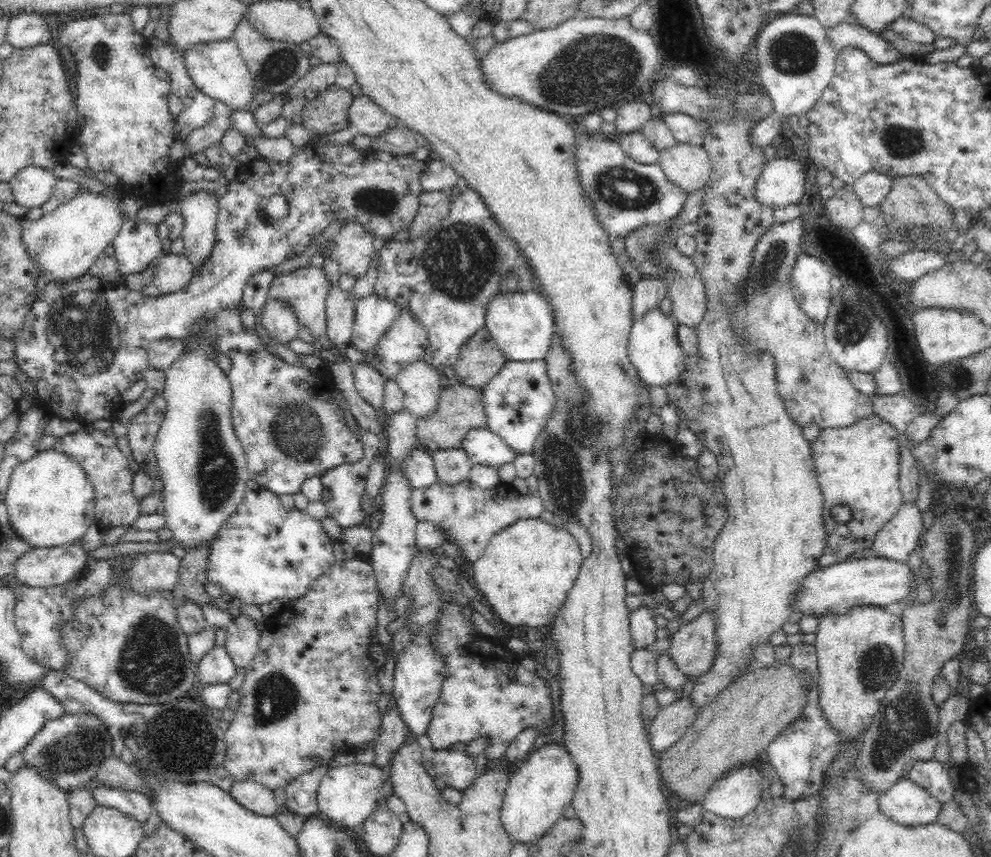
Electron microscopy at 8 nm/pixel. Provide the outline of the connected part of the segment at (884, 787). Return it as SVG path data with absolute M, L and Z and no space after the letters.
M956 510L952 514L940 514L934 519L931 528L920 536L920 554L922 554L923 562L930 566L932 580L929 586L934 593L934 598L926 604L917 604L911 600L905 606L904 613L901 615L904 622L904 666L894 684L888 689L888 694L881 701L881 707L872 716L872 722L862 732L861 746L853 762L858 779L864 783L864 787L878 793L878 796L888 792L889 788L898 782L898 779L905 776L911 764L916 761L930 760L934 756L936 744L938 744L939 707L932 695L932 682L944 663L962 650L966 642L966 635L971 629L974 536L971 525L962 516L959 516Z

